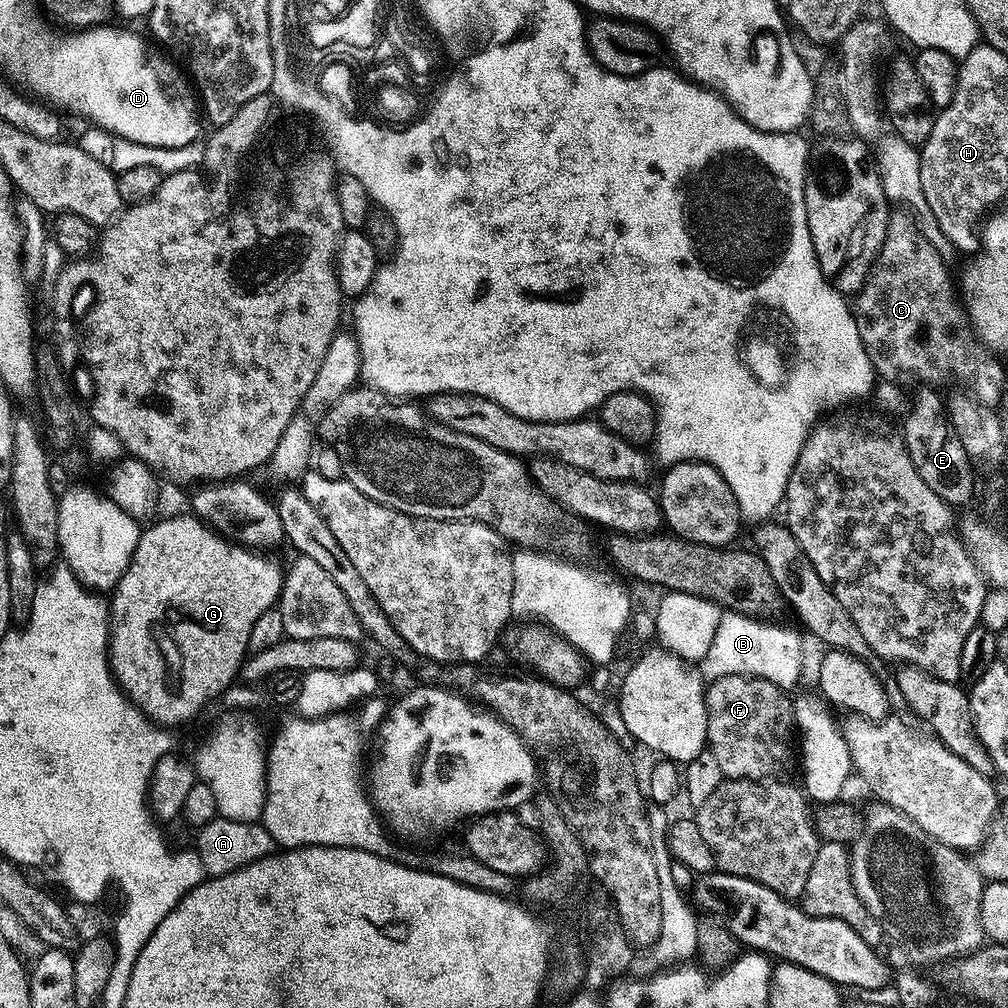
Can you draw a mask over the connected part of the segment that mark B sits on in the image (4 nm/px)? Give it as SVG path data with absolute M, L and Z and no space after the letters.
M728 610L721 615L710 650L706 650L698 662L699 675L708 682L723 676L757 676L779 688L792 690L804 668L804 644L799 634L776 624L763 624L742 613L740 610Z

